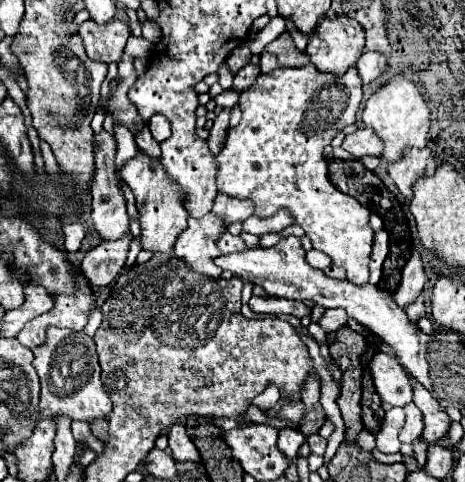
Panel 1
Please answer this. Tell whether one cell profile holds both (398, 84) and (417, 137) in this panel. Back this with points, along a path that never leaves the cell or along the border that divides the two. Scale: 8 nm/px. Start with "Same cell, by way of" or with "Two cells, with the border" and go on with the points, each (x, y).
Same cell, by way of (404, 112)

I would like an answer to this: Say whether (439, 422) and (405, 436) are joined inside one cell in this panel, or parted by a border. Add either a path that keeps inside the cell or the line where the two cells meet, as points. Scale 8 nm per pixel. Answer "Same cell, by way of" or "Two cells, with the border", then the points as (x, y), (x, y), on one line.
Two cells, with the border (413, 402), (417, 405), (417, 408), (421, 410), (424, 416), (423, 435)

